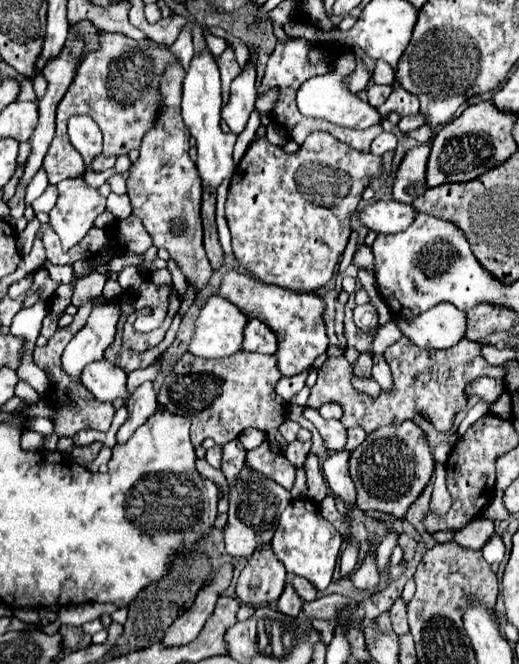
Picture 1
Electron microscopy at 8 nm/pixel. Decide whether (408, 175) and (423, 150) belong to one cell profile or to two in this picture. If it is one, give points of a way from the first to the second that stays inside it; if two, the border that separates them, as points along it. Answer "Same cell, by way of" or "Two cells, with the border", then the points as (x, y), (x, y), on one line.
Same cell, by way of (415, 166)

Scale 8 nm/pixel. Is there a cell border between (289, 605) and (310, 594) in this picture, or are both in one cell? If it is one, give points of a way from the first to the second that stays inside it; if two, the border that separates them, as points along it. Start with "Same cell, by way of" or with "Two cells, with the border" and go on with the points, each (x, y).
Two cells, with the border (289, 582), (292, 584), (292, 587), (295, 587), (297, 594), (299, 594), (300, 596), (300, 599), (304, 601)

